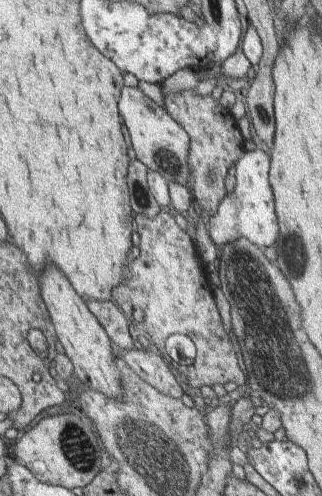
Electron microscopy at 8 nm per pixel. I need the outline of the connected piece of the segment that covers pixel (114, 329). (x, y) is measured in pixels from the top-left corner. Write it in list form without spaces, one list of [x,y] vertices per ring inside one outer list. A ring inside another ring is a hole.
[[[96,299],[86,300],[90,312],[98,319],[98,322],[104,327],[106,334],[114,344],[114,348],[121,352],[132,349],[132,336],[128,329],[129,320],[113,300],[101,301]]]

